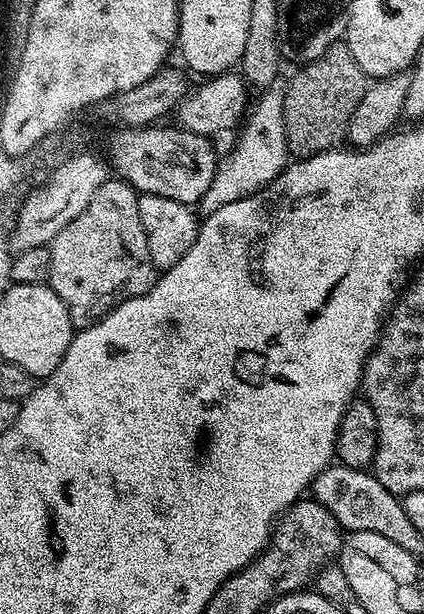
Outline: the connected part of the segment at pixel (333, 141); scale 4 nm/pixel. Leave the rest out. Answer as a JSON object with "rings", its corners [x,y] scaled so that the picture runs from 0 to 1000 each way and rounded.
{"rings":[[[818,72],[783,73],[757,93],[710,104],[670,145],[670,212],[682,251],[715,259],[790,243],[814,228],[835,174],[868,147],[873,129],[835,103]]]}

